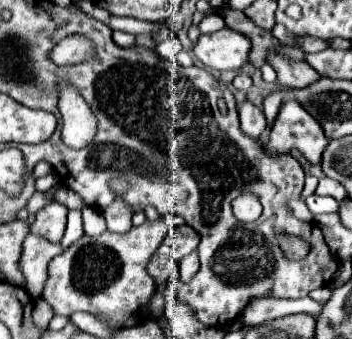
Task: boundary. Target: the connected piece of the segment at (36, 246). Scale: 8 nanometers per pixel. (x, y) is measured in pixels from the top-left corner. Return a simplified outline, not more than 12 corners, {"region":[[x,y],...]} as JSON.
{"region":[[29,233],[23,243],[21,271],[27,291],[41,299],[49,261],[63,253]]}

